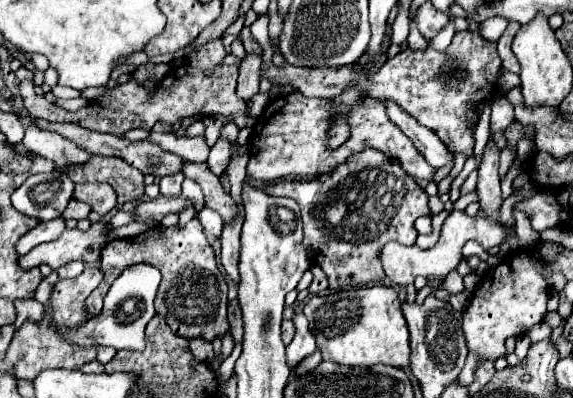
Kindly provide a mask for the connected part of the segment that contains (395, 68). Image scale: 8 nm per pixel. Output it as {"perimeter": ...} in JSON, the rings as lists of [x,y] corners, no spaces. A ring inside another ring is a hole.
{"perimeter":[[[469,30],[455,32],[447,52],[437,52],[431,46],[425,52],[403,50],[395,58],[387,60],[379,72],[363,72],[357,64],[347,64],[341,68],[295,68],[285,64],[283,68],[271,66],[269,80],[277,84],[291,84],[307,96],[335,98],[343,90],[355,86],[363,94],[379,100],[395,100],[407,114],[411,114],[419,124],[437,132],[453,152],[473,152],[473,134],[469,130],[469,118],[479,116],[485,100],[491,96],[497,74],[501,70],[501,58],[497,54],[497,42],[485,40]]]}

